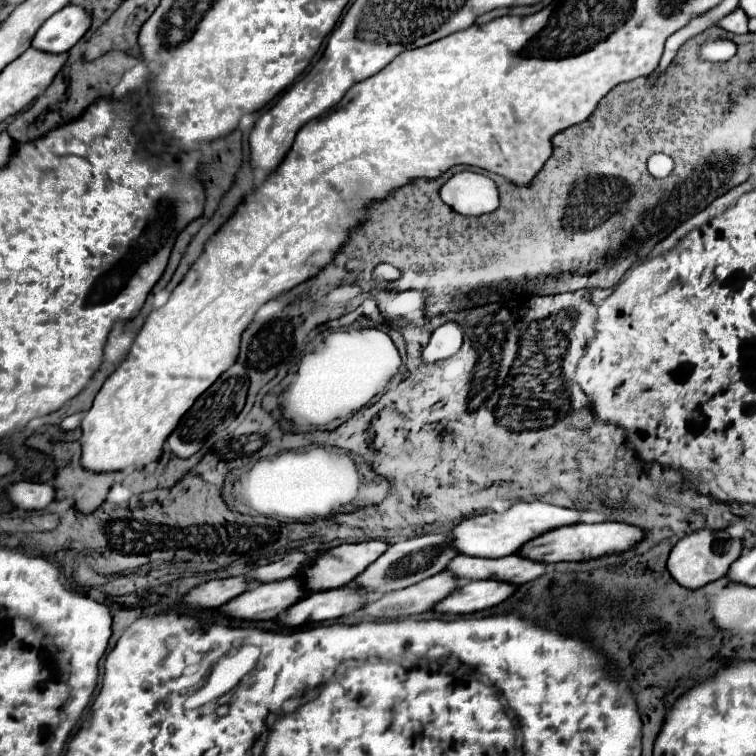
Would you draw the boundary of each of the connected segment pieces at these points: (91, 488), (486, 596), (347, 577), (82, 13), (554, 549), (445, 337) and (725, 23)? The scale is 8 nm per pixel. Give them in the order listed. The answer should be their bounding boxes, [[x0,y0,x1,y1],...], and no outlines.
[[53,443,115,513],[437,579,517,613],[301,541,389,591],[31,5,89,53],[519,521,645,563],[421,321,463,365],[715,9,749,35]]

